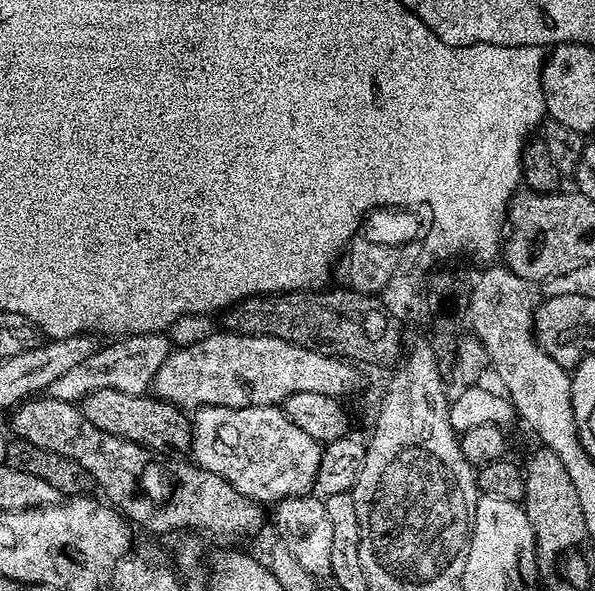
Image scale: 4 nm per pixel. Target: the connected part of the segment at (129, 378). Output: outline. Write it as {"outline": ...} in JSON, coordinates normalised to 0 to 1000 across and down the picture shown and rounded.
{"outline":[[[254,565],[250,569],[215,569],[193,574],[180,589],[166,587],[134,619],[121,619],[114,633],[106,633],[87,646],[82,668],[94,677],[116,684],[136,680],[148,667],[161,660],[202,660],[202,667],[217,670],[240,668],[257,651],[262,626],[276,619],[289,594],[284,567]]]}

